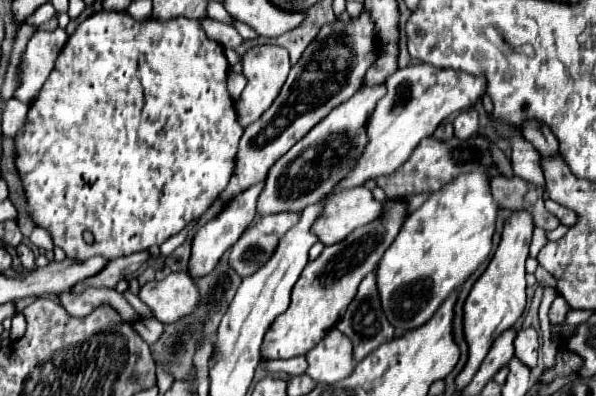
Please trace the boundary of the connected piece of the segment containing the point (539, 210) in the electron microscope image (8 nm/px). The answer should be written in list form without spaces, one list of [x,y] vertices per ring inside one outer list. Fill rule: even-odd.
[[[493,177],[489,181],[493,201],[499,205],[499,209],[527,209],[531,211],[535,225],[553,231],[559,225],[559,219],[551,215],[543,205],[541,187],[521,179],[521,177]]]

